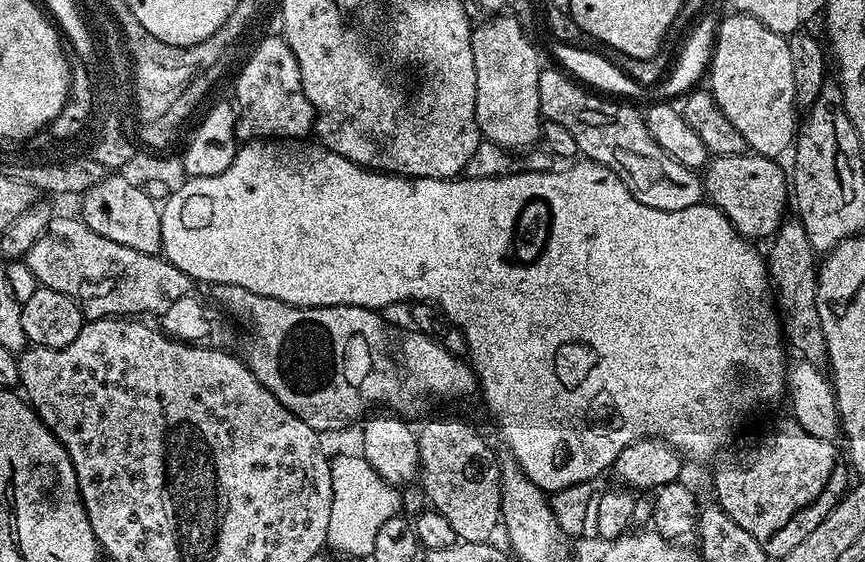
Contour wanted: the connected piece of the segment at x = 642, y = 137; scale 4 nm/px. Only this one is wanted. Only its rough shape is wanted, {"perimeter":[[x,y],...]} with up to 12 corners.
{"perimeter":[[559,67],[538,78],[541,117],[614,170],[644,205],[682,210],[682,164],[643,113]]}

